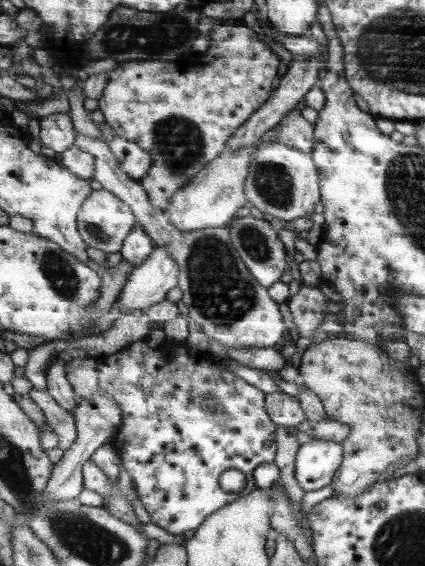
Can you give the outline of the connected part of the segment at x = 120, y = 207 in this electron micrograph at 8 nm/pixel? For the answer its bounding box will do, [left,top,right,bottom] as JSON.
[78,190,138,253]

